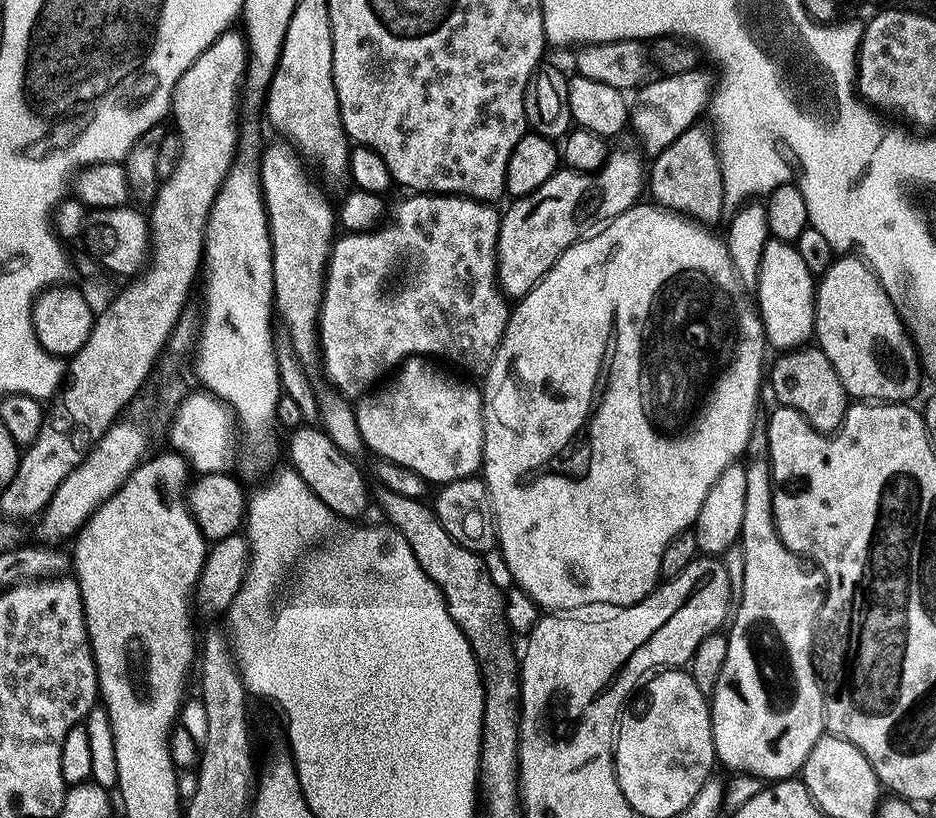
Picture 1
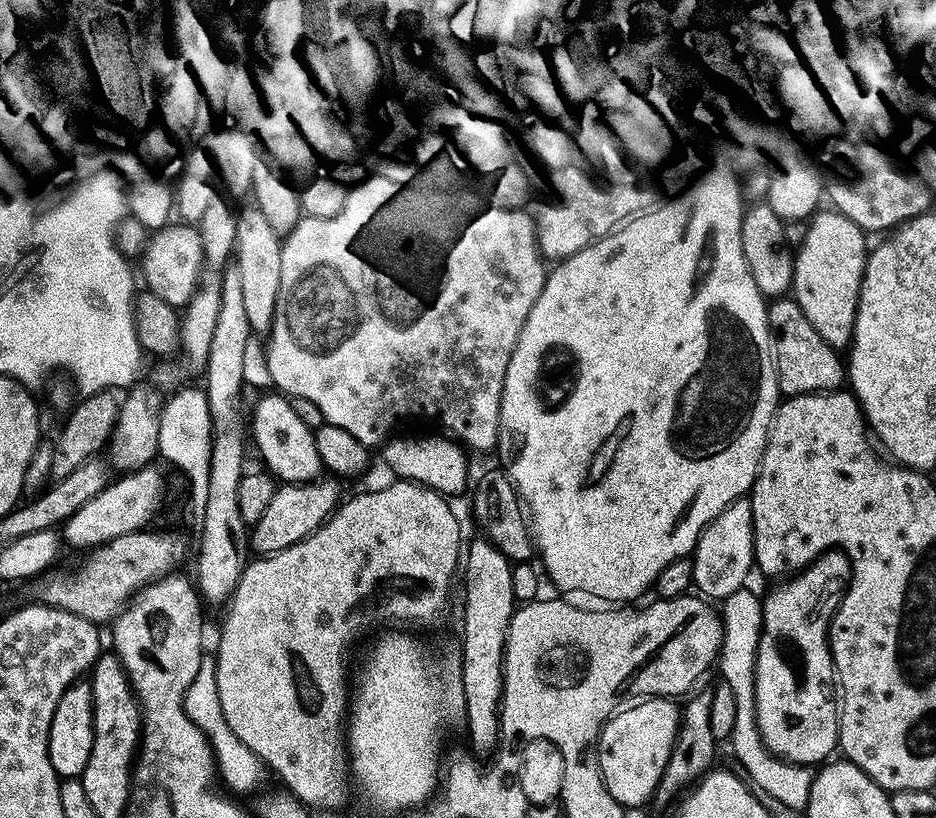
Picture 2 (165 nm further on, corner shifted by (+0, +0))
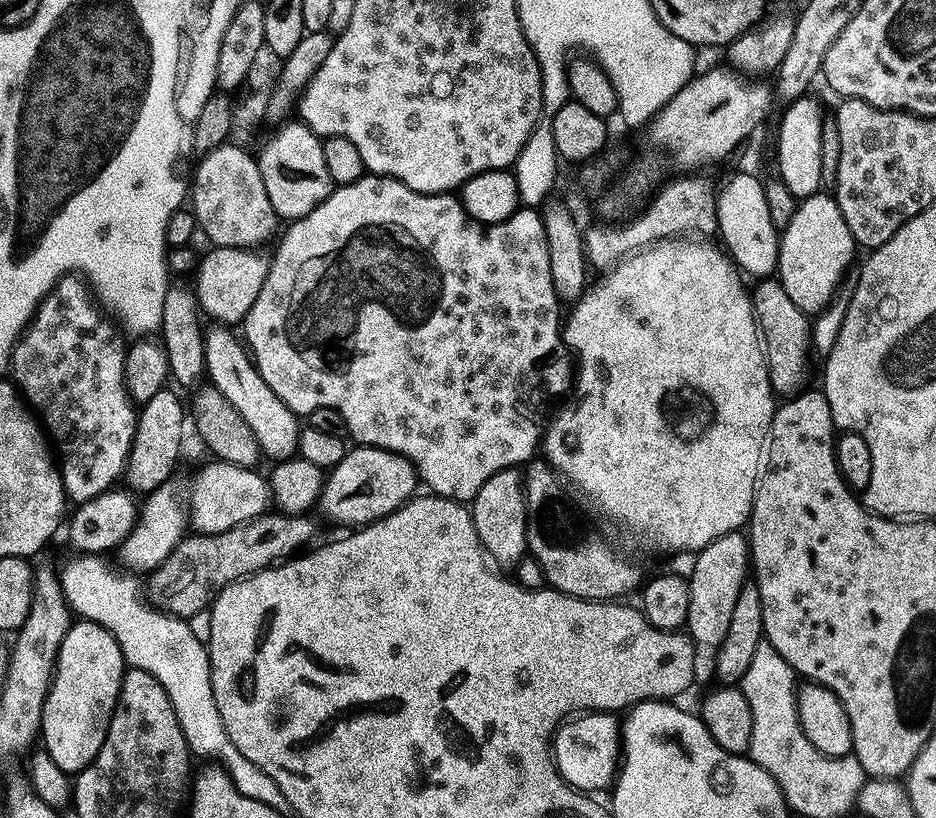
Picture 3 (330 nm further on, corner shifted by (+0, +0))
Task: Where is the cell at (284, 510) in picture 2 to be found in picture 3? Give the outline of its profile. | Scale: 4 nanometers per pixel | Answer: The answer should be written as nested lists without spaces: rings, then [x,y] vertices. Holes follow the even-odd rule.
[[[352,446],[345,451],[342,462],[327,473],[318,508],[324,511],[326,519],[356,530],[389,516],[408,503],[417,495],[416,484],[416,467],[406,457],[381,448]]]

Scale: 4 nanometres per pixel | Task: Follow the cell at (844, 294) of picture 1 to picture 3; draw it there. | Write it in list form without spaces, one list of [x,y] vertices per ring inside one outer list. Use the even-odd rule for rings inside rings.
[[[828,194],[803,197],[797,203],[794,218],[790,218],[790,226],[780,236],[780,285],[790,294],[794,306],[809,314],[819,314],[832,303],[844,271],[852,264],[852,255],[858,252],[856,240],[842,218],[842,210],[831,195],[824,195]]]

